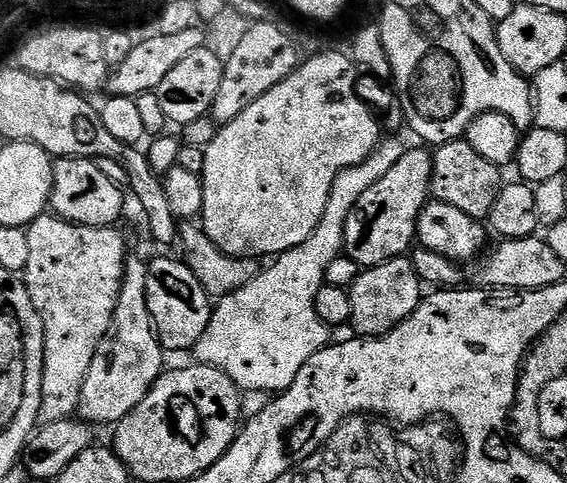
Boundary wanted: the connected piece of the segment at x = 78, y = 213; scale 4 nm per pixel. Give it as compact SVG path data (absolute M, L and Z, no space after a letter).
M59 158L54 161L51 203L54 215L71 224L90 228L110 228L123 212L123 192L120 185L105 178L103 168L91 158Z

